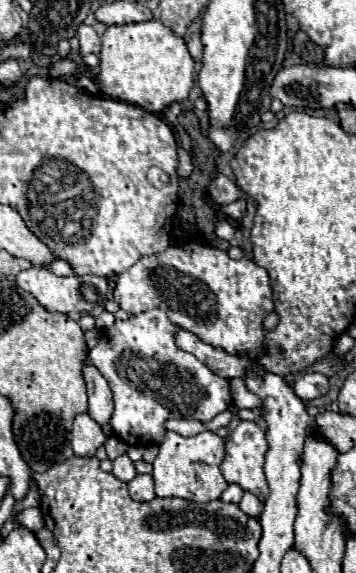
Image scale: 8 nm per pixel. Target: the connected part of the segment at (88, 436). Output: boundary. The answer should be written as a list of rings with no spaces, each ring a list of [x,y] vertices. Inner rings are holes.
[[[78,414],[72,428],[72,448],[76,456],[94,456],[94,452],[106,442],[102,428],[88,416]]]

